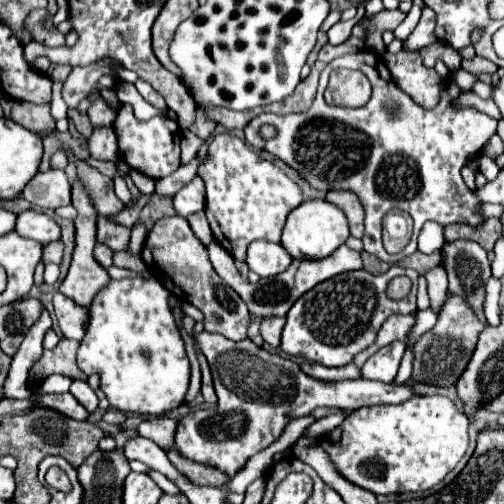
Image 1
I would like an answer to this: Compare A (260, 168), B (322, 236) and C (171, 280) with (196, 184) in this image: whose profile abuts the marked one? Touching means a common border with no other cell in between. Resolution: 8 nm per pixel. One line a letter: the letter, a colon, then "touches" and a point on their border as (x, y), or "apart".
A: touches (204, 189)
B: apart
C: touches (180, 216)

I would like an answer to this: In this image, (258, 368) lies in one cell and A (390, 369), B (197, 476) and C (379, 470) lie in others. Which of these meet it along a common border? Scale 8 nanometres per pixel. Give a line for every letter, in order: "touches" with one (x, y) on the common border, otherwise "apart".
A: touches (377, 380)
B: touches (200, 463)
C: touches (385, 403)

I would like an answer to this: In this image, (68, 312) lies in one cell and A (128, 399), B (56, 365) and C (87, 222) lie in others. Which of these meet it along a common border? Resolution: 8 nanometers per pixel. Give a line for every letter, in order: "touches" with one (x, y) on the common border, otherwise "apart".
A: touches (88, 314)
B: touches (71, 338)
C: touches (73, 299)

